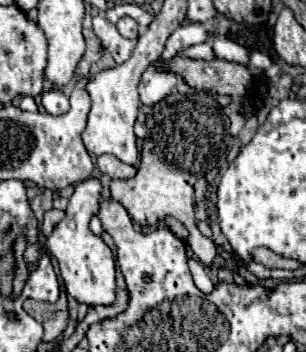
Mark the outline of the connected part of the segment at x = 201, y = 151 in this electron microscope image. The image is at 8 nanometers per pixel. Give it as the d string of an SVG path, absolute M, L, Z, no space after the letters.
M176 91L152 107L152 113L146 117L146 127L150 135L142 145L138 173L132 179L112 179L112 199L122 203L128 215L140 225L154 225L168 215L178 219L190 233L187 239L190 249L210 267L216 257L216 245L202 235L196 225L194 183L216 169L222 155L230 149L232 137L226 129L226 115L210 93L196 91L182 95Z

